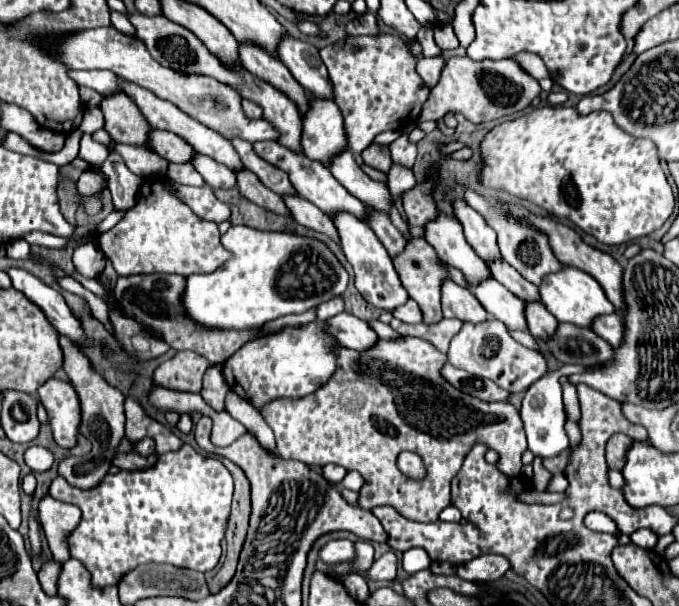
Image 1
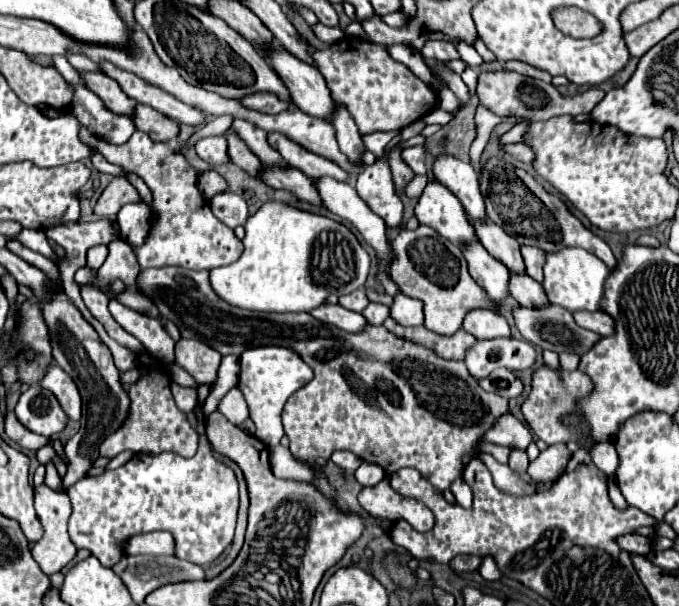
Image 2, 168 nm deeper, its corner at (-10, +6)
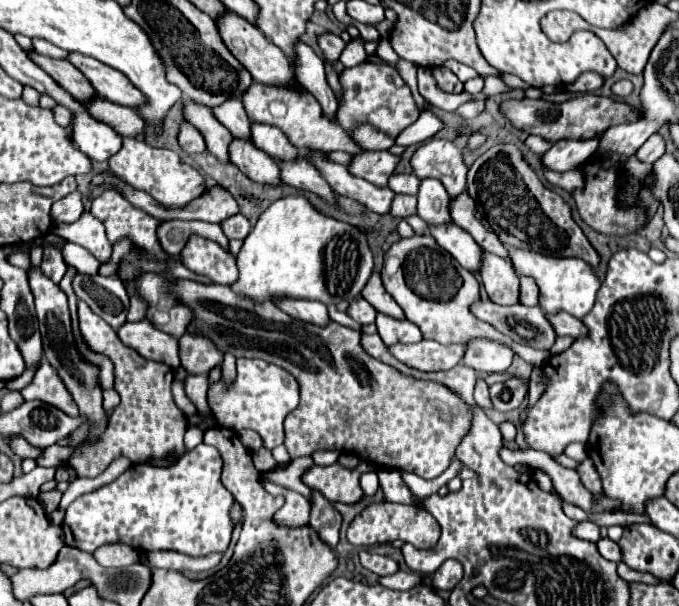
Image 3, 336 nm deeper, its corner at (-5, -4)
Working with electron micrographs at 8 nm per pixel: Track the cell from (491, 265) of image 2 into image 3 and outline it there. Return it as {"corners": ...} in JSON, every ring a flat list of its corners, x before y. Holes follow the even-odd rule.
{"corners":[[445,224,445,226,433,226,431,236,437,240,437,244,447,250,463,268,467,268,473,274,479,274,479,268,483,266,483,250,479,244,459,226]]}

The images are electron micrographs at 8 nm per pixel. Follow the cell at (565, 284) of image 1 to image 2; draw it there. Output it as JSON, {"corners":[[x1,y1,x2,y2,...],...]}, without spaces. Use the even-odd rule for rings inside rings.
{"corners":[[564,248,554,254,546,254,544,264,544,292,550,304,562,306,570,312,574,310,598,310,600,298,604,294,604,282,610,274,610,268,584,248]]}

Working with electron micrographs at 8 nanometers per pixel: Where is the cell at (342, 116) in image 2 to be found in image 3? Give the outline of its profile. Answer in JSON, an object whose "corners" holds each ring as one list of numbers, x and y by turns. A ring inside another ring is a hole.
{"corners":[[297,42,297,64,295,64,295,78,307,92,311,92,329,120,337,122,337,98,325,80,323,60,305,44]]}

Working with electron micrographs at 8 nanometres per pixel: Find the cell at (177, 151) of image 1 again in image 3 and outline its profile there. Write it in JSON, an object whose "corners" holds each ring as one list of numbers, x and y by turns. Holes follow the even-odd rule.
{"corners":[[103,98,91,100,89,104,85,104,85,108,91,112,93,118,109,124,121,136,139,138,145,132,145,120,139,116,139,112,135,108,119,106,119,104,107,102]]}

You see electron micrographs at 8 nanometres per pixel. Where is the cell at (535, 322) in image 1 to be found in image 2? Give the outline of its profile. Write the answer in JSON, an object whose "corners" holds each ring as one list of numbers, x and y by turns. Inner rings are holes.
{"corners":[[510,274,508,290,510,290,510,296,520,306,546,306,548,304,548,298,544,298,542,284,528,278,528,274]]}

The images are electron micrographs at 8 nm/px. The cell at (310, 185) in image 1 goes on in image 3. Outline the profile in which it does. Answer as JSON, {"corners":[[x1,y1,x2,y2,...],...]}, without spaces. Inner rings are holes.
{"corners":[[251,124,251,142,259,150,267,152,277,162,293,162,293,160,299,158,299,150,275,126]]}

